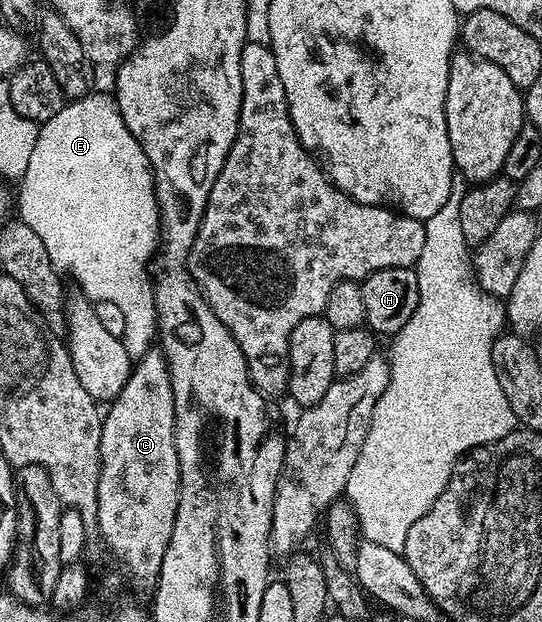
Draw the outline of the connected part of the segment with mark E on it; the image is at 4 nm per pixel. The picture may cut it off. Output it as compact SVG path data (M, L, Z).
M97 90L91 91L84 97L73 99L65 106L62 106L60 112L56 112L51 120L41 123L38 129L35 147L32 148L31 159L28 160L28 167L20 176L20 190L16 192L16 212L19 219L28 224L43 241L48 251L49 259L57 269L69 274L76 280L79 290L85 297L93 303L100 300L114 301L114 298L106 298L110 290L102 290L102 286L110 286L110 282L118 282L122 274L130 274L130 270L142 270L142 274L149 271L153 256L157 251L160 240L161 218L159 216L158 201L155 198L154 174L151 172L151 166L148 164L144 150L139 141L128 131L124 124L123 117L120 116L117 99L113 95L106 95Z

